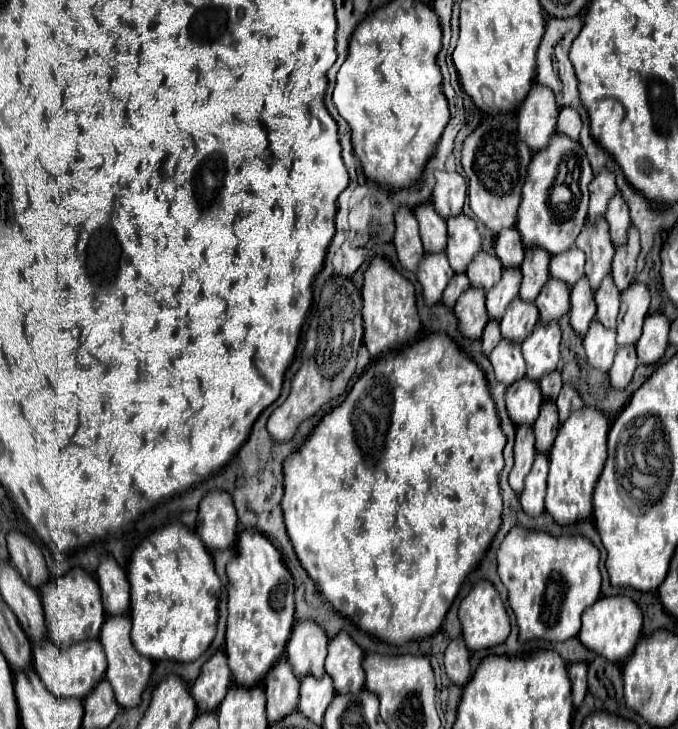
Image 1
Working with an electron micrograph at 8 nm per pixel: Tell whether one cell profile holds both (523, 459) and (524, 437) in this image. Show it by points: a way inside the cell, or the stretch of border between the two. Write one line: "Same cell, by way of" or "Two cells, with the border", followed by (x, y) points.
Same cell, by way of (525, 448)

